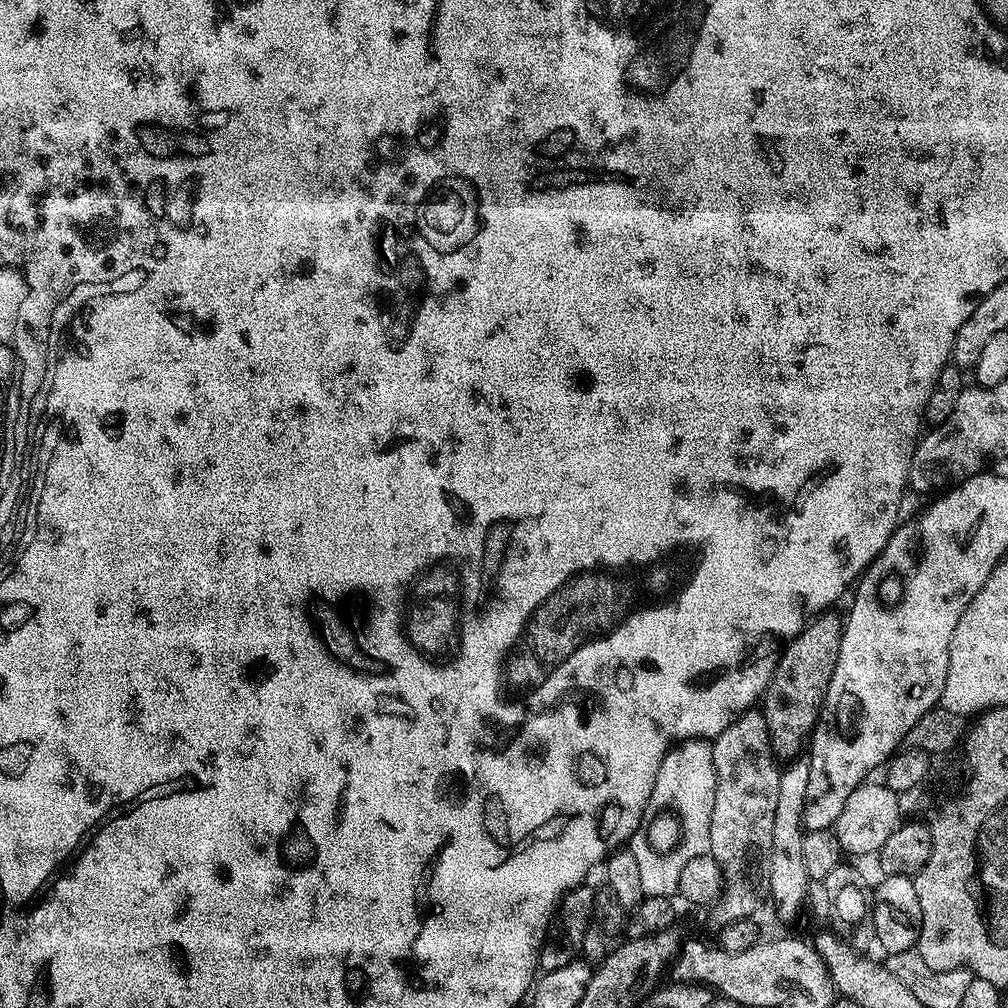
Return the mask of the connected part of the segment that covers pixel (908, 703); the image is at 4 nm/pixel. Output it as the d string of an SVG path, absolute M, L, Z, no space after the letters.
M968 488L948 490L943 493L941 500L936 500L917 520L909 524L901 523L888 540L888 544L876 557L875 561L868 565L866 571L859 577L855 585L856 597L852 600L852 610L843 621L844 633L840 639L840 653L838 662L834 666L834 674L828 683L828 689L824 695L824 707L820 709L820 719L816 721L816 728L810 737L810 752L812 756L808 760L810 766L810 782L806 786L806 806L804 807L804 827L808 832L814 830L829 830L835 825L838 814L842 814L842 806L846 806L846 798L869 779L868 776L876 767L887 765L890 757L904 744L906 734L922 714L926 714L931 708L940 703L940 695L946 686L946 674L950 666L950 638L954 634L954 626L958 626L958 618L970 606L974 594L982 590L984 584L993 579L994 569L988 564L988 544L972 544L972 492Z

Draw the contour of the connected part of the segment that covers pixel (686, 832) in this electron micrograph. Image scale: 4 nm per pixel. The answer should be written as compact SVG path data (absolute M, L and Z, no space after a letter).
M686 740L668 749L644 812L644 818L650 818L650 826L640 826L630 841L630 850L638 861L638 875L642 877L645 896L675 897L678 878L682 876L686 862L709 855L710 814L714 810L715 793L716 771L709 741Z

